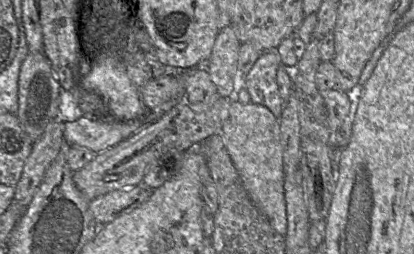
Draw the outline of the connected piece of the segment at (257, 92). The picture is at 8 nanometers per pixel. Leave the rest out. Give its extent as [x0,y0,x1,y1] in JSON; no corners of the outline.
[244,50,284,120]

